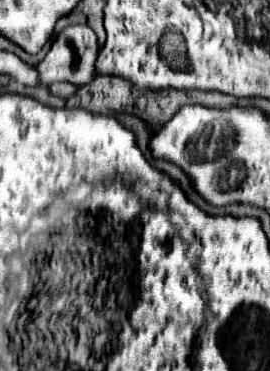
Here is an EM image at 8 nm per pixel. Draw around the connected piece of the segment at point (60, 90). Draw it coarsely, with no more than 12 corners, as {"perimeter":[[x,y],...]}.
{"perimeter":[[50,84],[50,94],[68,98],[76,92],[72,84]]}

